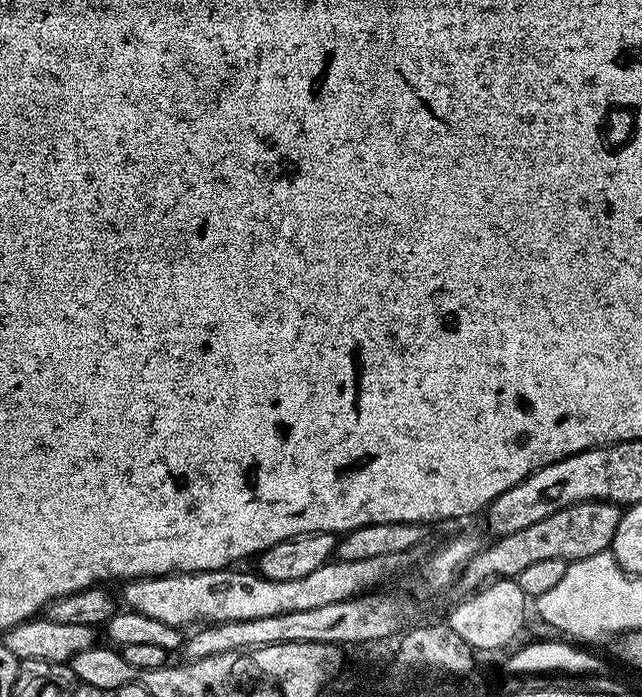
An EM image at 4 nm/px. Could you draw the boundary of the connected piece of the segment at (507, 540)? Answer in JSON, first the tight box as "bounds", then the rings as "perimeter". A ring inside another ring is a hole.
{"bounds":[458,500,621,594],"perimeter":[[[583,500],[581,504],[566,506],[550,514],[550,518],[542,518],[542,522],[534,522],[534,526],[514,530],[514,534],[506,534],[474,554],[474,558],[470,558],[468,565],[460,571],[458,588],[460,586],[461,593],[471,594],[491,581],[515,578],[522,574],[522,570],[534,566],[534,562],[546,562],[549,558],[571,562],[607,552],[611,549],[621,515],[621,505],[611,504],[609,500]]]}

